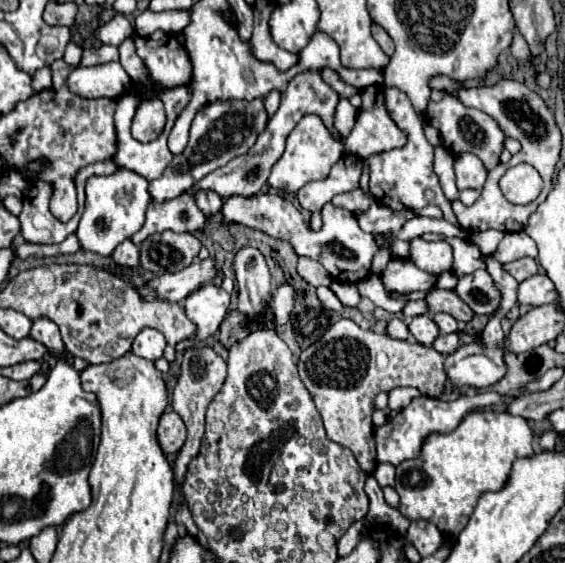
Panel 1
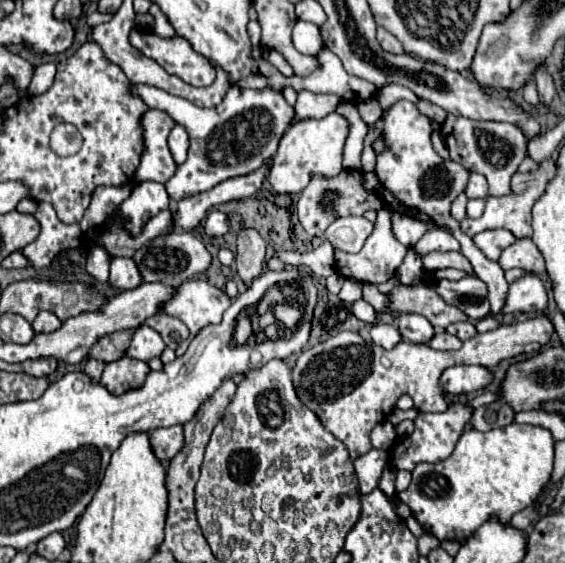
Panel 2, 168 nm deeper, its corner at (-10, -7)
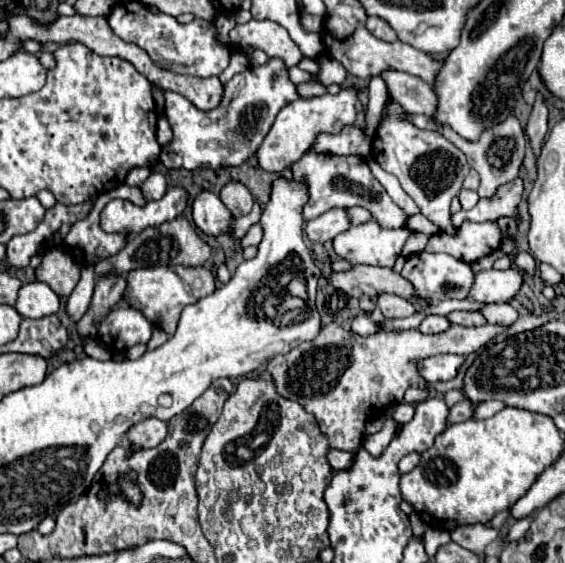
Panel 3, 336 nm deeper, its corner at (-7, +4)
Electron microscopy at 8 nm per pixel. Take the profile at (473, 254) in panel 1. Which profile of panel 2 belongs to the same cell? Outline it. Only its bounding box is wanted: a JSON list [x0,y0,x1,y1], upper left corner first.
[412,229,458,257]

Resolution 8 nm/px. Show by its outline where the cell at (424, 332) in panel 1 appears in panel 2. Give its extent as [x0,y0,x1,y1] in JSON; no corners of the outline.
[396,313,434,343]

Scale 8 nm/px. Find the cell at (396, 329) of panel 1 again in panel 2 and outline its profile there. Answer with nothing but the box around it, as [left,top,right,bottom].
[370,323,402,349]

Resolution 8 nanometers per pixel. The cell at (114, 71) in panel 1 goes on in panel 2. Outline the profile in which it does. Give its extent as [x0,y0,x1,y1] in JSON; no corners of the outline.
[134,85,294,201]

